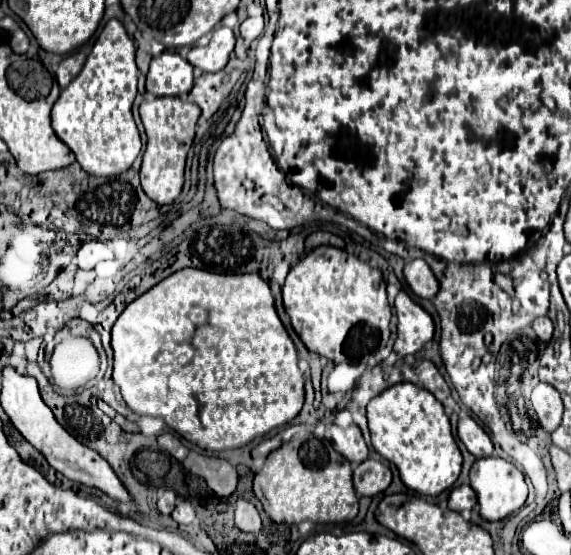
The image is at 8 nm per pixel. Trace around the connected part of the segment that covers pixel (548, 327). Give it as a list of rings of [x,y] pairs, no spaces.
[[[539,317],[539,319],[535,319],[533,329],[535,329],[537,337],[539,337],[541,341],[545,341],[545,343],[547,343],[547,341],[551,339],[551,335],[553,335],[553,323],[551,323],[549,317]]]

